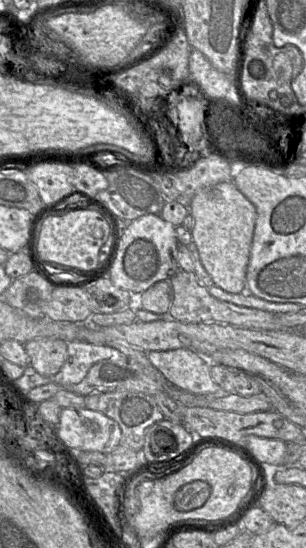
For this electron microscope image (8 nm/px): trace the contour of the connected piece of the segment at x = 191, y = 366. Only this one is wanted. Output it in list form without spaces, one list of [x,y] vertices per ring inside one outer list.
[[[192,349],[151,351],[147,357],[174,387],[196,395],[222,393],[211,377],[210,361]]]

